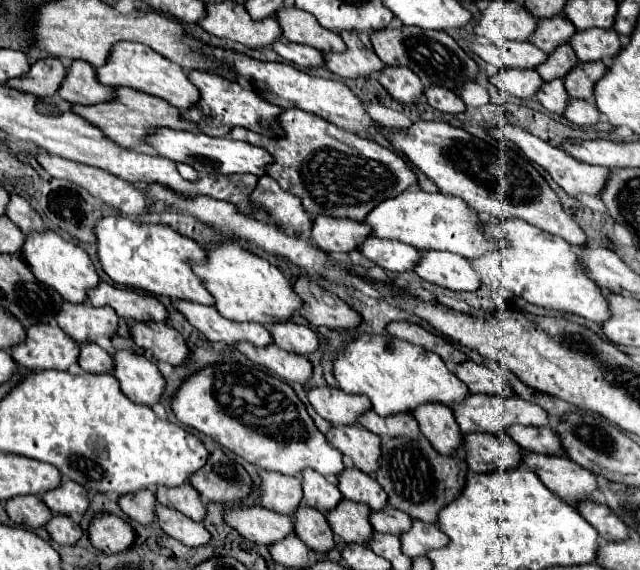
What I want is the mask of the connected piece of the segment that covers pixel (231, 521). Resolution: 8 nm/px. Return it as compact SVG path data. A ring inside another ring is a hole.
M244 505L228 507L224 519L242 537L264 547L270 547L276 541L288 537L288 533L294 533L292 517L268 511L264 507L244 507Z

